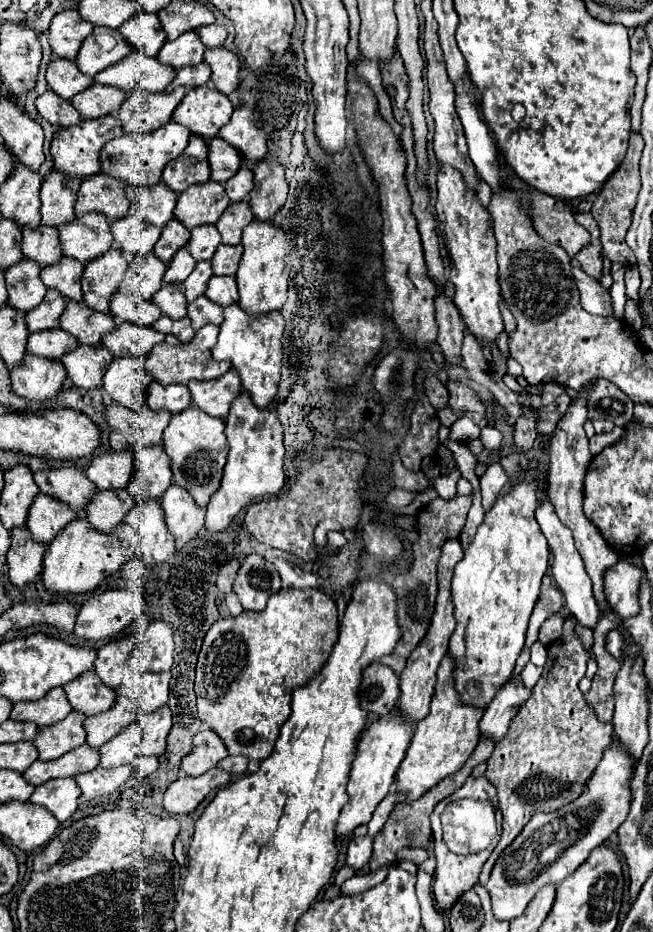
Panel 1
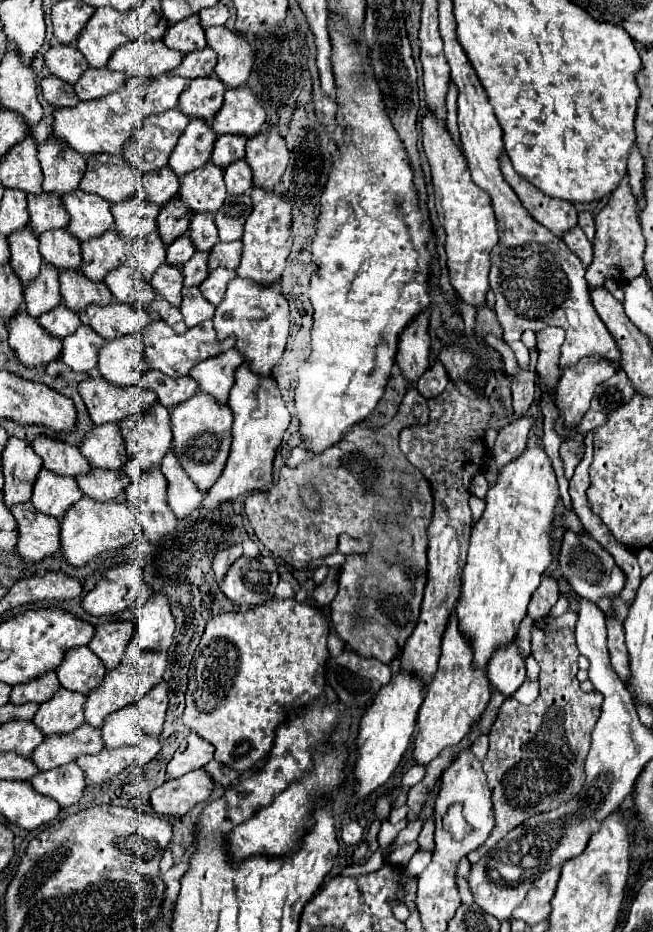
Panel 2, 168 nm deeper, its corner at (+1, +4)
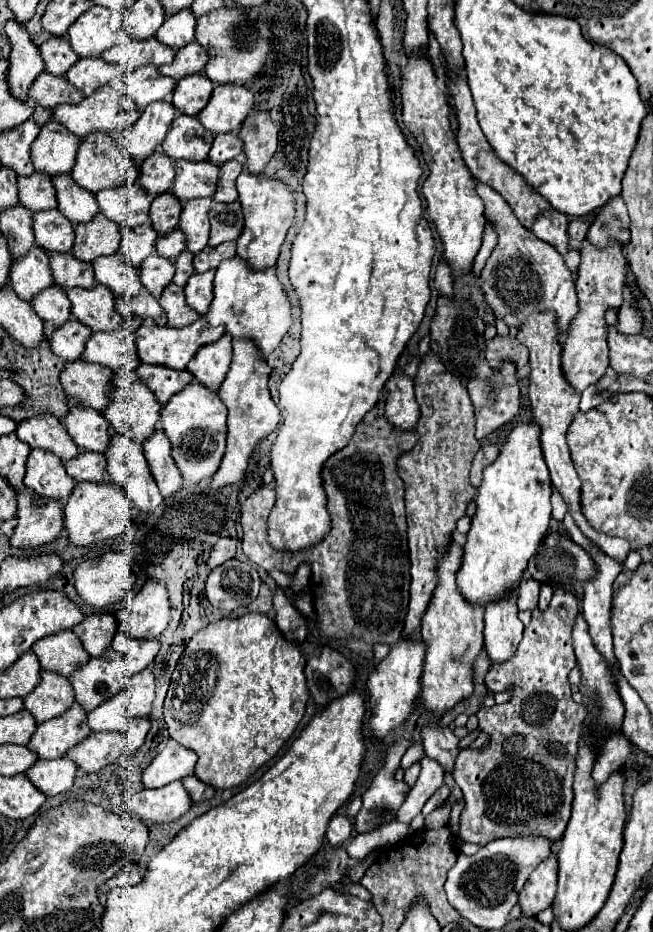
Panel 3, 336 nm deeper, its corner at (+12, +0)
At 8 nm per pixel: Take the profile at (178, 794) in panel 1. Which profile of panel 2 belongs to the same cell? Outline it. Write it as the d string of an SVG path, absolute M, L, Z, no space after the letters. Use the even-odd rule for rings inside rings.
M204 768L182 778L170 778L150 796L152 808L160 816L184 816L196 804L204 802L214 790L214 780Z

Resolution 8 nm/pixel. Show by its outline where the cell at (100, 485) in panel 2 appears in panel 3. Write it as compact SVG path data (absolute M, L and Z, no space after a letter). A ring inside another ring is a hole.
M79 452L73 460L65 462L67 474L73 476L77 482L103 482L105 474L105 456L101 452Z

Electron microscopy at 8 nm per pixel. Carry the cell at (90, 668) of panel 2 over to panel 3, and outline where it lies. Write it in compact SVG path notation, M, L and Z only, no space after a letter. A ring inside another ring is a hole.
M57 632L51 636L45 636L33 644L33 652L37 654L41 668L59 672L63 676L71 676L75 668L85 664L91 656L81 646L81 640L71 632Z

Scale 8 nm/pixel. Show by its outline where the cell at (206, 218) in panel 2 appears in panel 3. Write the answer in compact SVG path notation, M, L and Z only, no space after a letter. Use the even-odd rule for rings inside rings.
M211 198L201 200L189 200L181 210L179 228L187 236L187 250L193 254L199 254L209 240L209 206Z

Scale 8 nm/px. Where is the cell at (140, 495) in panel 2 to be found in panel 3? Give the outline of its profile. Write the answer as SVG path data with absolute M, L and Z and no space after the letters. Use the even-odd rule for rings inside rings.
M113 434L109 448L105 450L105 458L111 482L129 492L137 510L155 510L163 502L137 440L131 440L131 436Z

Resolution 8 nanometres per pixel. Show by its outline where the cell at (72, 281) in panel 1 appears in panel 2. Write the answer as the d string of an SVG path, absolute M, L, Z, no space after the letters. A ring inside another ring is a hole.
M44 232L40 238L40 254L46 264L54 266L56 270L78 270L82 262L80 244L74 242L72 236L62 232Z

